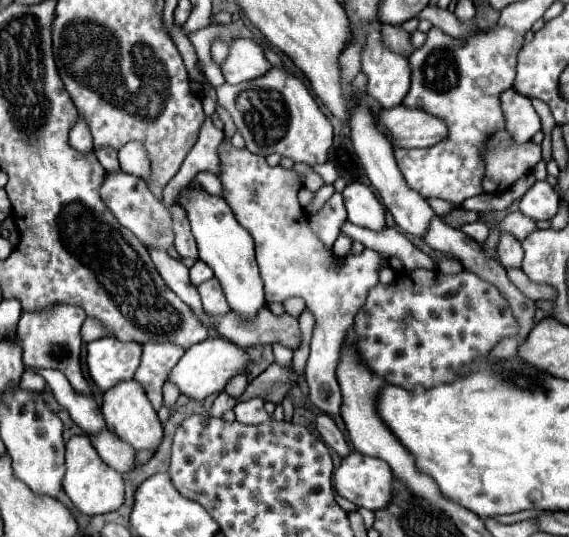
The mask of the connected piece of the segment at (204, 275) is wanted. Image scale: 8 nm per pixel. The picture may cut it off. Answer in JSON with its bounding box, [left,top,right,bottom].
[191,260,213,286]

